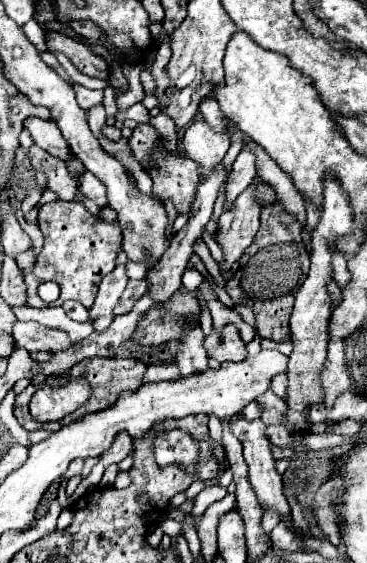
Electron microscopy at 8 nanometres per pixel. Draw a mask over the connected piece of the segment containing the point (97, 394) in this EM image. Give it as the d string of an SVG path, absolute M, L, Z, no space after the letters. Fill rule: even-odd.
M92 358L78 366L78 378L86 378L92 386L90 400L67 416L67 422L78 420L86 412L96 412L112 406L120 392L136 390L142 384L142 374L146 364L134 358ZM94 364L94 370L90 368Z

